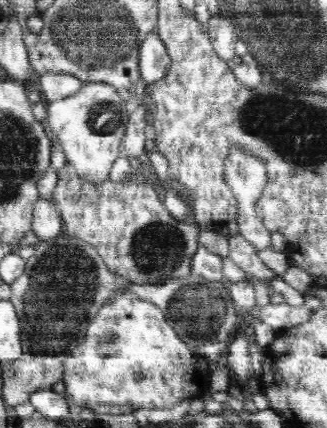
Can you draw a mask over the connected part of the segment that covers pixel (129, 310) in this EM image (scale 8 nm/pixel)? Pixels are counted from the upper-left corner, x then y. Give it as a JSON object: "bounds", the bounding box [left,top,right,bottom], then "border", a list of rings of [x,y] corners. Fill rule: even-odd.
{"bounds":[62,291,212,408],"border":[[[117,291],[97,311],[87,325],[84,342],[66,358],[62,381],[65,385],[65,401],[69,406],[87,407],[94,404],[131,406],[140,408],[171,408],[183,400],[195,400],[210,392],[212,371],[202,357],[191,352],[190,347],[171,328],[163,311],[147,299],[139,299],[133,293]]]}

